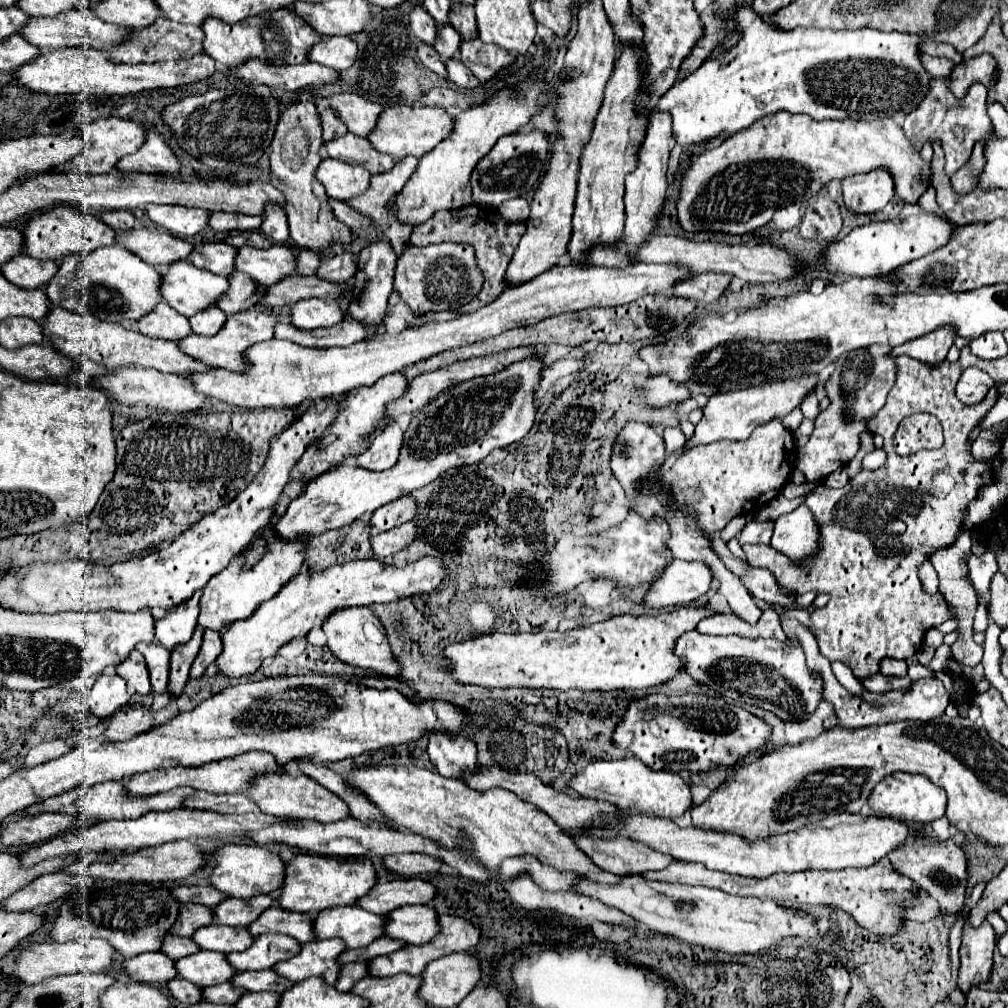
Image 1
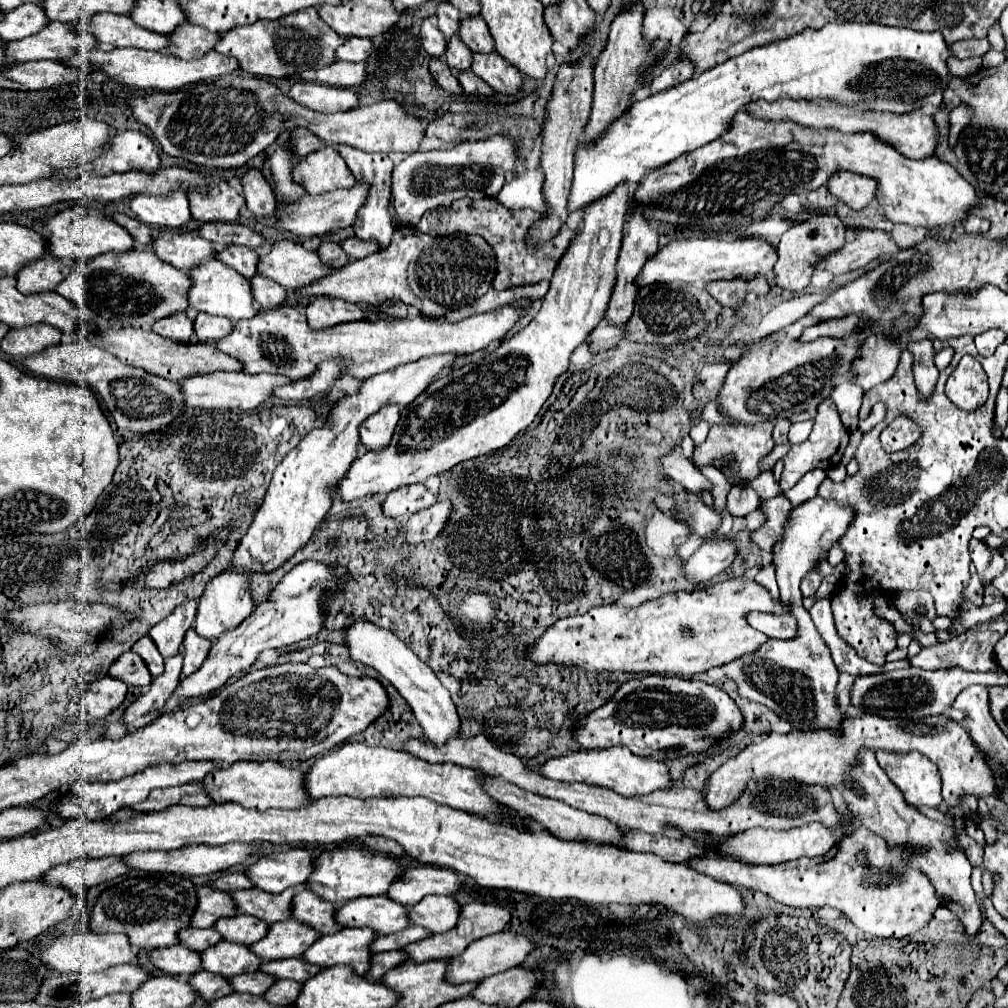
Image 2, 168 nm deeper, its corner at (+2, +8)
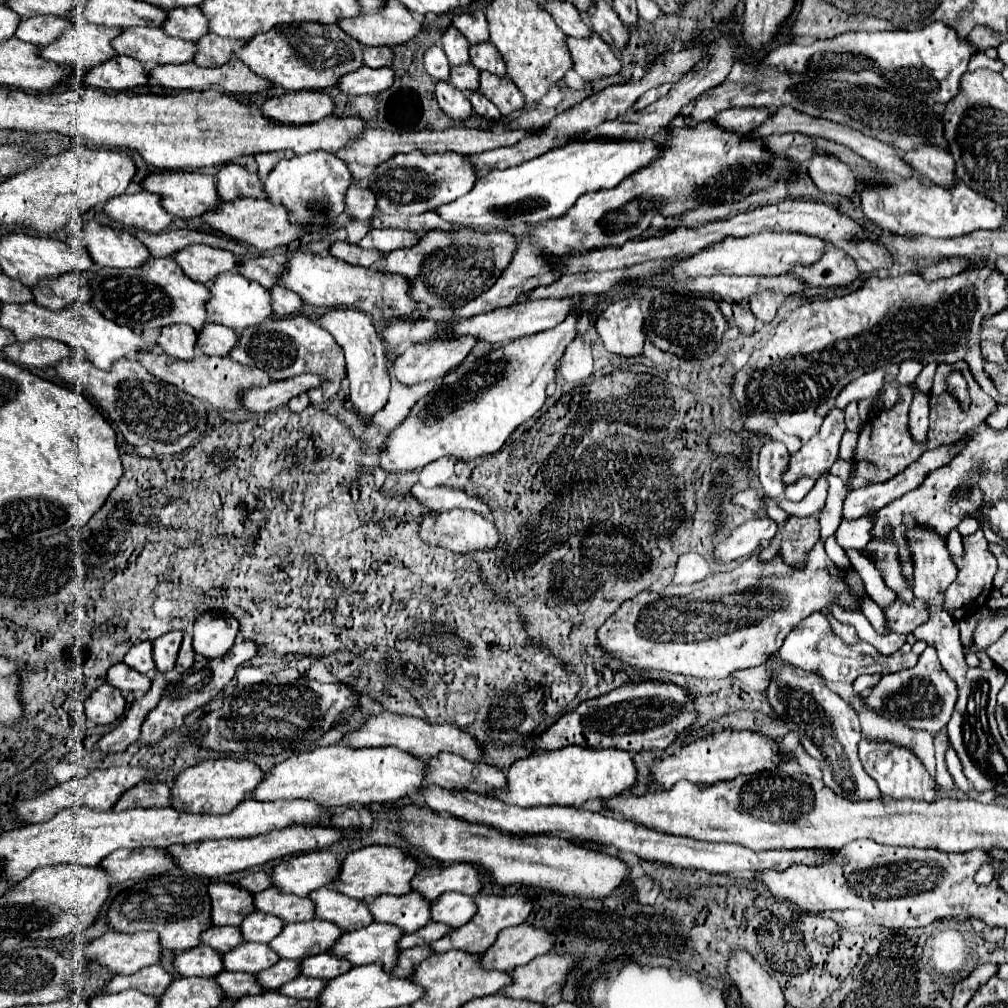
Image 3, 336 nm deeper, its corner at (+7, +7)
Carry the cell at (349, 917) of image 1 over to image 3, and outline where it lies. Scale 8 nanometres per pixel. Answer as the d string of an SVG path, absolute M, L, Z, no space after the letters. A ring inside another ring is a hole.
M415 892L407 896L383 894L369 904L369 910L377 922L395 924L405 930L405 934L411 934L431 920L431 904L433 902L427 902L427 898L419 898L419 894Z

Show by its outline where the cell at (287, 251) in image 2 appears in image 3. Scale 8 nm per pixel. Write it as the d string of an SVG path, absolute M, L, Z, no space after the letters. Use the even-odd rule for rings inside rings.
M293 252L287 260L287 274L281 284L297 292L305 304L321 308L351 308L371 314L377 322L391 318L407 318L417 312L417 302L411 298L411 282L401 274L387 274L375 268L347 264L335 256L317 256Z

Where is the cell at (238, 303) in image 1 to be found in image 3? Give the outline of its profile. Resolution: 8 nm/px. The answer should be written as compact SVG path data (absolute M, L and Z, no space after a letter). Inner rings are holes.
M275 286L269 292L271 292L271 298L273 298L275 318L297 314L303 306L303 300L299 298L299 294L295 294L293 290L285 290L285 286Z

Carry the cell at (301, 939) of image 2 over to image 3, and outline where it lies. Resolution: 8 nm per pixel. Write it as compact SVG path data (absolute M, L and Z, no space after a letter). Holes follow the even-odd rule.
M309 920L309 922L285 924L283 932L269 944L281 958L303 960L327 952L341 938L341 934L343 930L339 930L333 922Z

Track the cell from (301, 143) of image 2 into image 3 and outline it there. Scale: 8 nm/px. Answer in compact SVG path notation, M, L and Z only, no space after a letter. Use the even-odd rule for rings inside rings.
M275 152L257 154L257 156L255 156L255 162L257 162L257 166L259 166L257 176L259 176L259 180L263 180L263 178L273 170L273 166L279 162L279 154L275 154Z

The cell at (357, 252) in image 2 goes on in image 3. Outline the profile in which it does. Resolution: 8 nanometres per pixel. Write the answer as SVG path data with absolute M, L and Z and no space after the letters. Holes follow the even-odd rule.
M371 230L361 242L361 248L375 248L383 254L389 254L391 250L415 246L419 242L421 234L419 232L409 232L409 230Z

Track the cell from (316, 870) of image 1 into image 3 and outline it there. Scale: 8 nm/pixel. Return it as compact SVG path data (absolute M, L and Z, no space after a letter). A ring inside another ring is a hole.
M367 846L355 852L349 852L347 858L343 860L343 868L341 868L341 876L333 882L333 886L351 896L351 898L359 898L359 900L371 900L379 894L395 894L395 896L403 896L411 892L411 878L415 876L419 868L417 858L403 848L397 846Z

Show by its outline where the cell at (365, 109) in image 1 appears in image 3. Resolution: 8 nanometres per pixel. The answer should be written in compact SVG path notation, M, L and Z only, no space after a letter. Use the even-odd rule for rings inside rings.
M313 90L287 92L269 98L263 106L259 106L259 112L263 114L263 118L275 124L315 124L333 112L333 100L327 94Z

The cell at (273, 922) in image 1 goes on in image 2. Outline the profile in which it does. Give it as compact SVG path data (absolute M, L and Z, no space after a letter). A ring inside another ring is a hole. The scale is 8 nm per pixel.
M300 889L292 901L292 919L316 929L322 935L336 933L340 925L334 921L336 905L318 899L308 889Z

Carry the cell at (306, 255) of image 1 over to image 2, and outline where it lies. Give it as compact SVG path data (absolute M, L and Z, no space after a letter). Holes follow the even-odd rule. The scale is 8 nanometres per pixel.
M322 241L320 247L318 247L318 257L324 265L332 267L332 269L338 269L338 267L344 267L350 259L344 255L344 251L340 249L338 243L328 243L328 241Z

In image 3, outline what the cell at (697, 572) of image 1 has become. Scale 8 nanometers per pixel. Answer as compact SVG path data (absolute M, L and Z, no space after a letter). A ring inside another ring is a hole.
M757 518L731 530L729 536L715 542L715 558L721 562L731 562L741 556L751 556L763 540L773 540L779 532L779 524L771 518Z

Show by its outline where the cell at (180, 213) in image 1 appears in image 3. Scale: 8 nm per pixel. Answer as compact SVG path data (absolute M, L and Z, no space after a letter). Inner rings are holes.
M145 190L139 194L121 194L111 198L103 210L123 228L139 228L157 234L171 224L171 214L161 208L159 196Z

